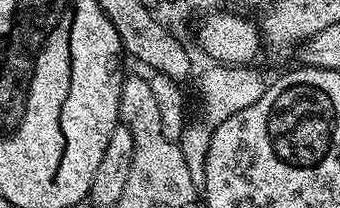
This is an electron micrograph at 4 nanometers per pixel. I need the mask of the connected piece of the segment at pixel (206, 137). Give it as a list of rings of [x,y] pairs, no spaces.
[[[207,65],[199,75],[199,103],[203,106],[203,123],[188,122],[183,135],[178,141],[181,153],[185,153],[185,165],[189,165],[189,177],[197,185],[205,181],[205,157],[209,151],[212,130],[229,118],[233,113],[241,113],[241,109],[249,109],[253,101],[259,100],[265,93],[268,80],[251,65]]]

